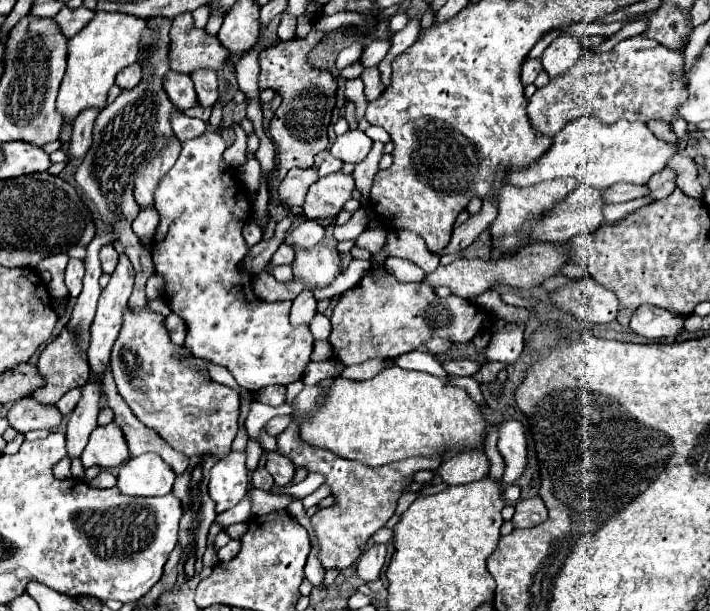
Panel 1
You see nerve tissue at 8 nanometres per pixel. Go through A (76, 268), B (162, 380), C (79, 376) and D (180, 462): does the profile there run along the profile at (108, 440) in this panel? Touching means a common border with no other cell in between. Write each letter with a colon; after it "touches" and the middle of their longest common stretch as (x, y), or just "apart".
A: apart
B: apart
C: apart
D: touches (124, 437)

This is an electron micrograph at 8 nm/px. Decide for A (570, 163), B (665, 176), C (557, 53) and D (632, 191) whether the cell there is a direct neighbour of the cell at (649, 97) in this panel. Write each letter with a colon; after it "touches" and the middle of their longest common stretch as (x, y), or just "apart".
A: touches (601, 122)
B: apart
C: touches (568, 68)
D: apart

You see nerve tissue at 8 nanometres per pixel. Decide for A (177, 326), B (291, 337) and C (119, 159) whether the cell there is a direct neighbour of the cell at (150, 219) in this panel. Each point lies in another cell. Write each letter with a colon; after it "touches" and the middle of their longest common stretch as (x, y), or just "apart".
A: apart
B: touches (158, 221)
C: touches (132, 222)

